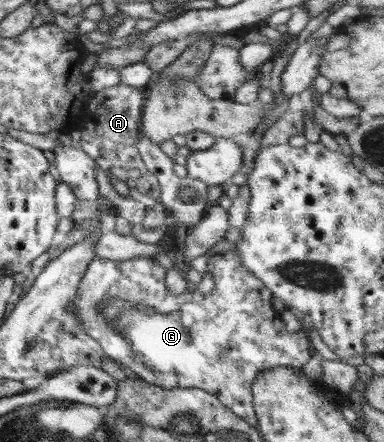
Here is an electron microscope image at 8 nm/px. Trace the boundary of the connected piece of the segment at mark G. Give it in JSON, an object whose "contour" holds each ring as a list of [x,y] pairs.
{"contour":[[[233,250],[208,256],[206,267],[215,281],[214,289],[208,295],[202,295],[193,286],[176,295],[166,287],[167,269],[154,257],[135,257],[126,261],[95,257],[83,273],[69,310],[77,313],[83,330],[101,345],[106,357],[122,367],[130,367],[141,380],[164,389],[198,388],[207,391],[232,413],[255,426],[257,415],[251,389],[256,377],[280,366],[303,368],[311,360],[311,341],[303,329],[292,333],[286,330],[281,312],[272,307],[272,292],[243,266]]]}

